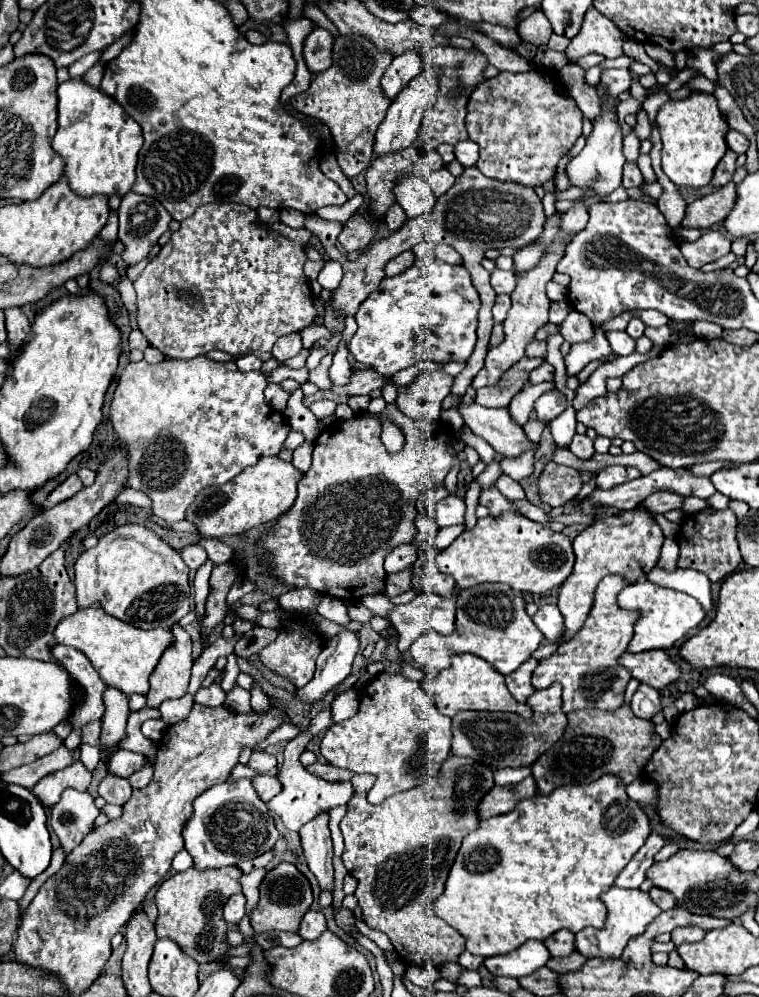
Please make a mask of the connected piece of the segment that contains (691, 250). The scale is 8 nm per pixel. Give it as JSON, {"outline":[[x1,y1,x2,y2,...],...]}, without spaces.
{"outline":[[705,232,697,242,685,242,681,244,681,252,685,256,685,260,689,262,689,266,693,268,701,268,703,264,715,262,721,256,731,252,731,240,721,234,721,232]]}

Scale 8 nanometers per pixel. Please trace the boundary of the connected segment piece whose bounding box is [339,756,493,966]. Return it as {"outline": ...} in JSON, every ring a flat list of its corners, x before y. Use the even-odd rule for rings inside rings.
{"outline":[[449,756,449,760,445,760,441,768,441,776,425,784,419,784,413,790,399,792,383,800,381,804,367,802,365,798,367,788,359,778,365,776,351,778,353,796,347,804,347,814,339,822,339,828,345,838,343,864,347,872,357,880,355,896,363,910,365,924,369,928,387,934,391,944,395,946,399,960,407,966,423,966,423,964,443,966,445,962,457,962,461,952,465,950,465,942,461,942,461,934,455,928,451,928,449,924,445,924,445,920,435,916,429,902,441,896,445,880,449,876,449,868,457,856,457,848,461,846,461,840,479,824,477,804,481,796,493,788,493,770,469,758]]}

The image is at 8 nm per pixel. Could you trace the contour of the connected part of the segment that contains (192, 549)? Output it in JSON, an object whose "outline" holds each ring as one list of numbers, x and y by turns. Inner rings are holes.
{"outline":[[191,544,189,548,185,548,185,550,181,552,181,558,183,558,183,562,185,562,191,570,197,570,201,564,207,562,207,554,205,554,199,546,195,546,195,544]]}

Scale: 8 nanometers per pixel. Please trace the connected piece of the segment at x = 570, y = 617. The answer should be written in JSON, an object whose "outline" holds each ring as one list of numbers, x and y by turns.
{"outline":[[635,508,629,512,623,512,619,516,603,516,593,526,587,526,575,540,573,540,573,554,575,554,575,566,571,576,561,584,557,608,563,614,565,630,559,642,571,640,579,628,583,626,591,606,595,588,607,574,617,574,625,578,629,584,635,584,637,578,649,574,649,570,657,564,659,552,663,544,663,532,655,524,653,514,645,512,643,508]]}

